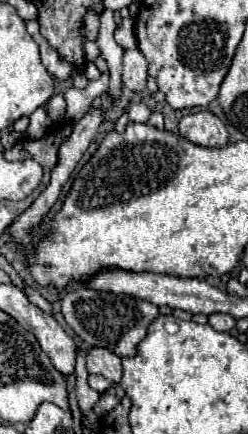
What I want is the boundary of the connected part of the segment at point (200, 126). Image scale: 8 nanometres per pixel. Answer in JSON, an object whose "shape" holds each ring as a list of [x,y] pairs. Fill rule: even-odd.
{"shape":[[[211,112],[187,114],[179,122],[179,134],[199,146],[223,148],[227,144],[227,128]]]}

